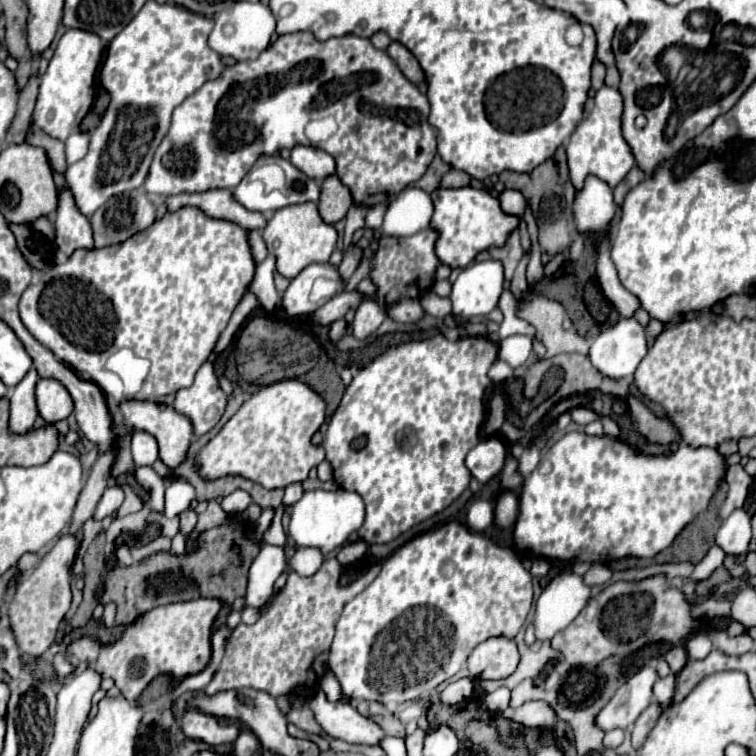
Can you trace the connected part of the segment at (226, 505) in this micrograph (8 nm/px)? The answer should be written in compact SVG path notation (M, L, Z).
M233 491L231 495L227 495L221 503L221 507L225 509L227 515L237 515L237 513L243 513L251 503L251 495L247 495L247 491Z

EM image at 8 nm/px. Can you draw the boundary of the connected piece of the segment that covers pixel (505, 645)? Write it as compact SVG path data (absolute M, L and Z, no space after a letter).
M503 635L495 639L487 639L471 651L467 659L467 669L477 679L503 679L515 671L519 663L519 651L515 641L503 639Z

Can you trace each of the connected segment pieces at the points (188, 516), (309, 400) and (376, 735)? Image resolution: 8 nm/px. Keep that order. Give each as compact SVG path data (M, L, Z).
M189 509L189 511L183 511L179 517L181 517L181 529L179 529L179 531L181 531L185 537L189 537L191 531L195 529L195 525L197 525L197 513Z
M299 379L279 381L261 387L225 427L195 455L201 479L213 481L227 475L239 475L267 489L285 489L291 483L303 483L309 471L325 459L323 447L313 447L311 437L325 421L325 403L307 383Z
M317 691L309 699L309 707L315 721L329 737L361 745L379 745L379 741L385 737L383 729L375 721L363 717L349 703L329 701L323 691Z

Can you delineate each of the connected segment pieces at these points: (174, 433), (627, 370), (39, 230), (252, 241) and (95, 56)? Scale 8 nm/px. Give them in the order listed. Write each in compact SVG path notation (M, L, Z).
M123 401L123 403L119 403L119 411L121 411L125 423L131 429L147 431L147 433L151 433L157 439L157 443L159 443L159 457L161 457L161 461L167 467L177 467L185 459L185 451L187 451L189 441L193 437L191 421L185 415L177 413L171 405L155 403L155 401Z
M635 317L621 319L617 325L601 331L589 347L593 367L611 379L633 377L645 353L645 331Z
M49 217L35 219L35 223L7 223L17 239L21 255L27 259L31 269L45 271L55 261L55 229Z
M249 231L247 239L249 239L249 247L251 247L251 253L253 253L253 259L257 263L261 263L267 257L267 247L265 247L265 241L261 237L261 231Z
M67 29L61 35L55 55L41 77L39 95L33 111L33 123L41 131L45 131L49 137L57 137L65 141L73 131L79 129L95 97L93 85L95 85L95 73L97 73L97 65L101 61L103 49L105 49L105 43L99 39L99 35L91 31Z

